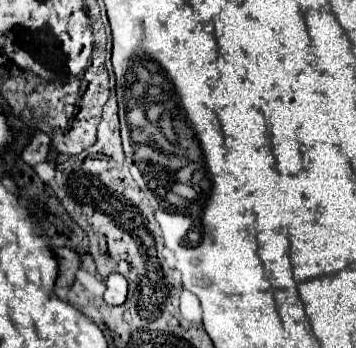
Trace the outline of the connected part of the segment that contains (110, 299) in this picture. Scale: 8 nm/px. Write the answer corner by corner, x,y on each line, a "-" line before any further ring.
110,273
106,279
106,293
104,299
108,305
122,305
126,301
128,281
120,273

